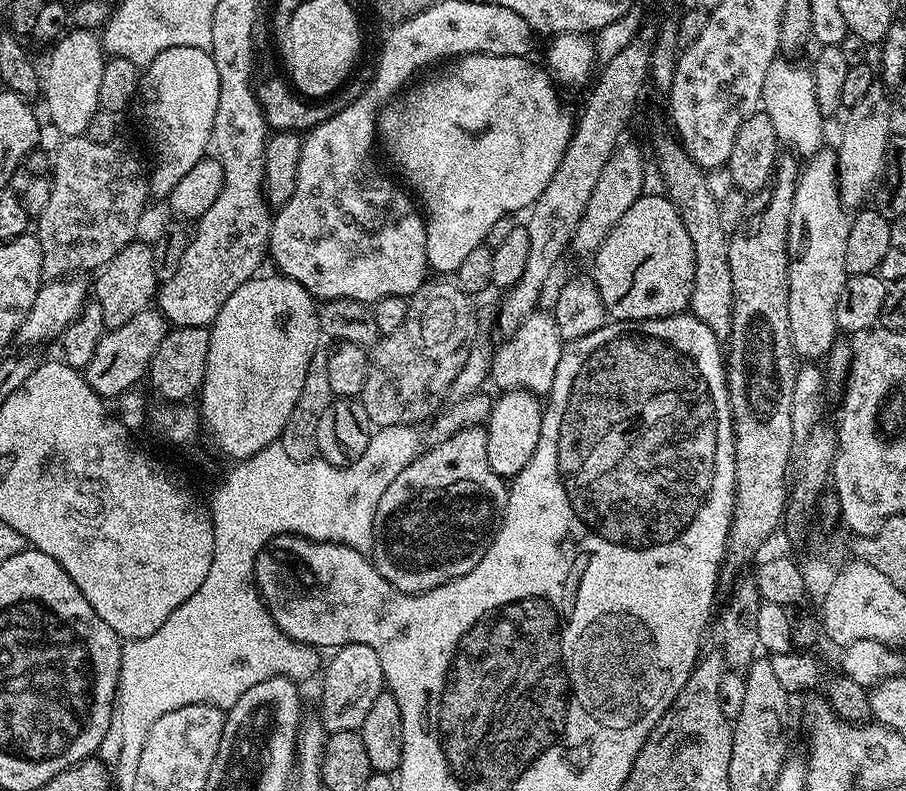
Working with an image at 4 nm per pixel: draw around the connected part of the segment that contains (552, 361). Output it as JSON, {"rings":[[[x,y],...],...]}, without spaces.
{"rings":[[[537,310],[531,312],[522,322],[522,326],[518,326],[518,330],[514,330],[512,335],[503,341],[504,345],[497,347],[492,353],[492,368],[490,380],[491,383],[497,384],[497,389],[505,392],[531,392],[537,397],[547,397],[548,392],[554,386],[554,370],[558,366],[558,358],[564,352],[565,341],[561,340],[558,334],[558,326],[556,319],[548,310]]]}

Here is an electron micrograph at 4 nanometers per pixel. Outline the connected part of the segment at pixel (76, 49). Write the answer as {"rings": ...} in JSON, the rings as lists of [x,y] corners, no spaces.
{"rings":[[[73,27],[51,45],[48,69],[42,72],[42,101],[48,107],[48,116],[61,137],[83,136],[90,118],[100,111],[98,90],[106,53],[101,37],[95,31]]]}

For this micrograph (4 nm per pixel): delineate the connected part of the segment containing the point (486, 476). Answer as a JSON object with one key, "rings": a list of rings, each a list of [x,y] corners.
{"rings":[[[487,427],[464,429],[460,433],[454,434],[449,441],[440,447],[429,447],[427,450],[421,451],[416,460],[410,462],[410,466],[406,466],[406,470],[402,470],[402,474],[398,474],[398,478],[394,478],[394,482],[390,482],[390,486],[386,486],[386,494],[382,494],[382,502],[378,502],[378,510],[374,514],[372,551],[370,553],[370,559],[376,565],[378,574],[382,574],[382,578],[386,578],[386,582],[390,582],[399,592],[415,594],[434,590],[446,582],[457,580],[459,576],[470,570],[474,570],[474,566],[478,566],[478,562],[486,554],[488,547],[492,545],[492,538],[496,535],[496,529],[500,527],[504,519],[504,507],[508,505],[509,491],[510,488],[505,477],[494,474],[494,470],[490,466]]]}

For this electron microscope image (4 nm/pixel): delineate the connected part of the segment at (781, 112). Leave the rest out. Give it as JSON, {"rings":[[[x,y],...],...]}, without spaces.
{"rings":[[[778,58],[766,70],[766,82],[762,82],[760,102],[762,110],[770,118],[779,143],[788,147],[800,158],[813,156],[820,151],[824,140],[826,118],[818,110],[818,98],[814,98],[814,78],[807,63],[795,64],[795,59]]]}

